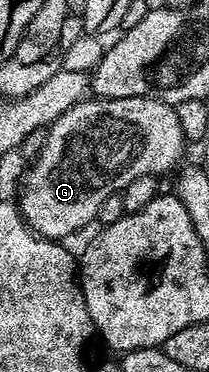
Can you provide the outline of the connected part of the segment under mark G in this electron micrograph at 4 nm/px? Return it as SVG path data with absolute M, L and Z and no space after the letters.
M91 96L89 99L83 99L74 104L71 109L64 111L64 115L60 115L60 119L56 119L46 129L47 138L44 141L43 149L38 157L29 162L30 170L22 177L22 186L18 189L18 197L16 196L16 204L22 217L26 221L26 225L40 237L48 237L51 239L66 239L62 237L70 237L73 233L78 233L85 227L89 221L93 222L97 218L100 211L100 203L104 203L104 199L108 199L113 193L122 193L134 179L141 176L166 175L166 172L177 170L182 157L182 145L184 146L184 138L180 131L180 119L178 118L178 110L175 106L169 105L166 101L161 101L155 97L129 97L128 99L108 99L107 97Z

